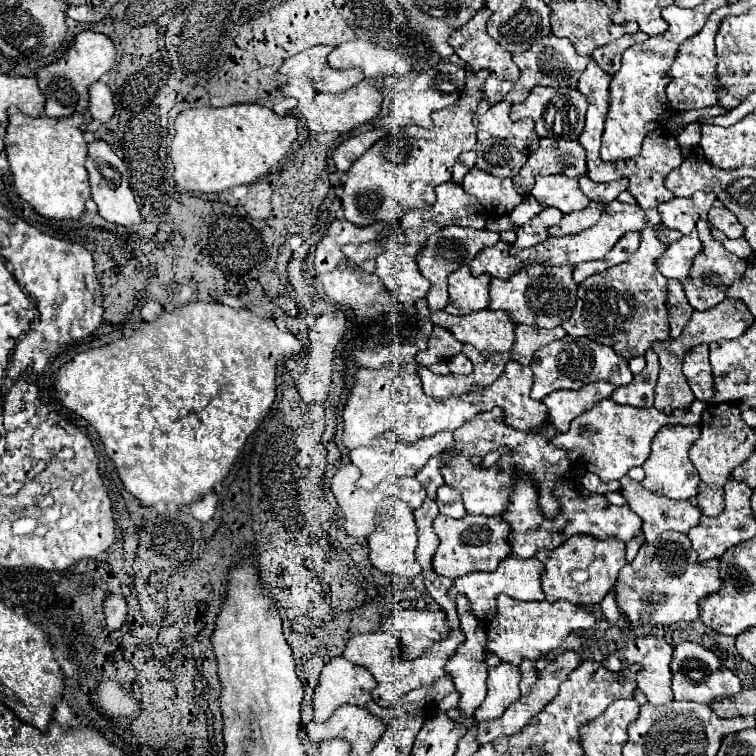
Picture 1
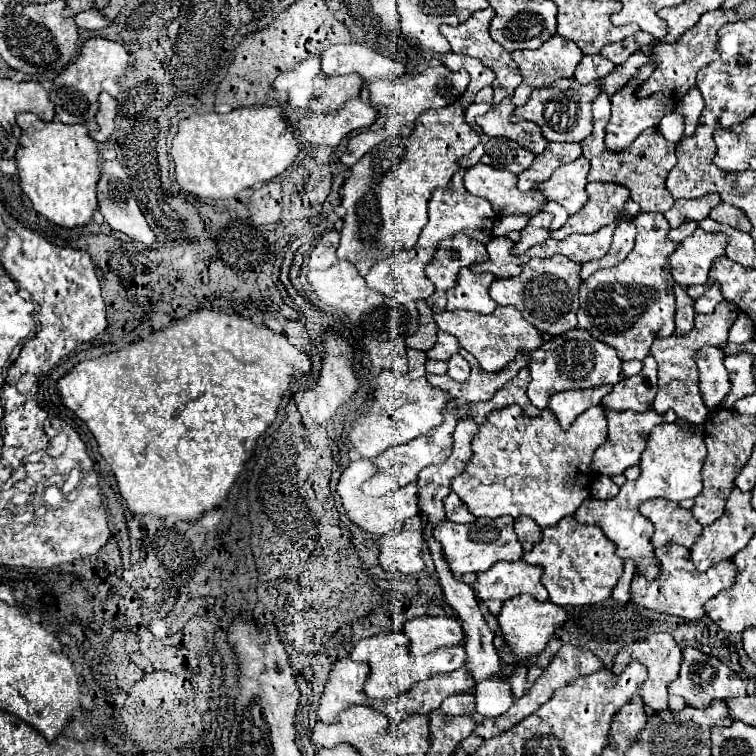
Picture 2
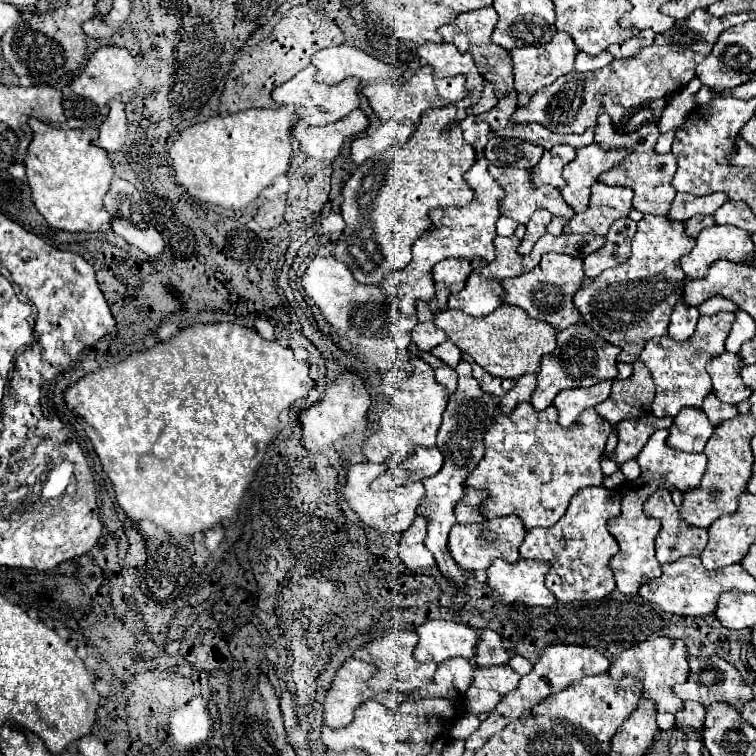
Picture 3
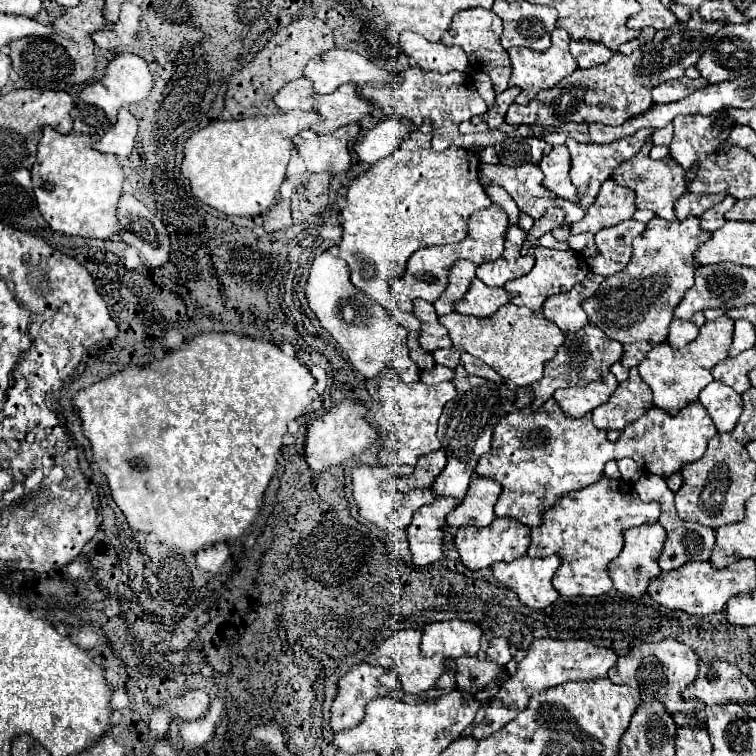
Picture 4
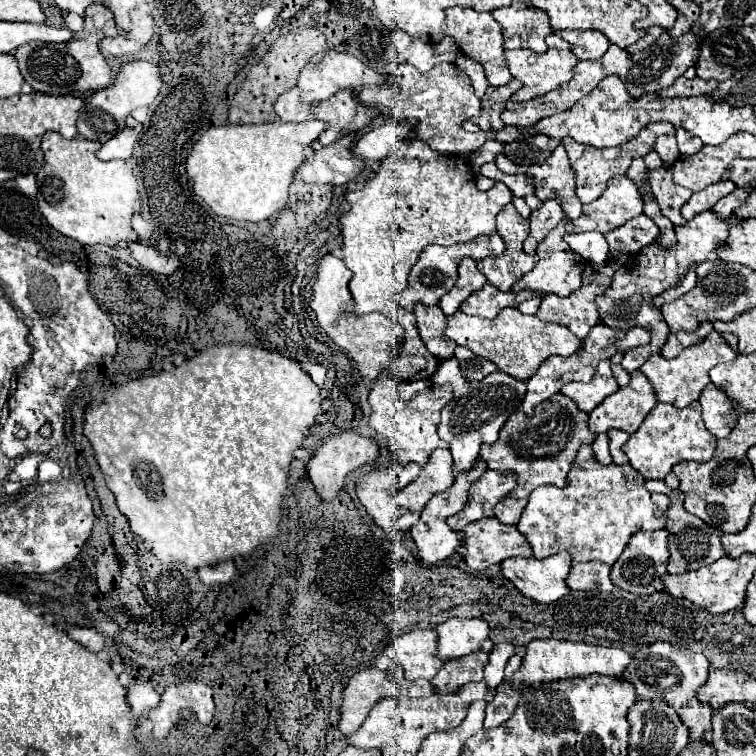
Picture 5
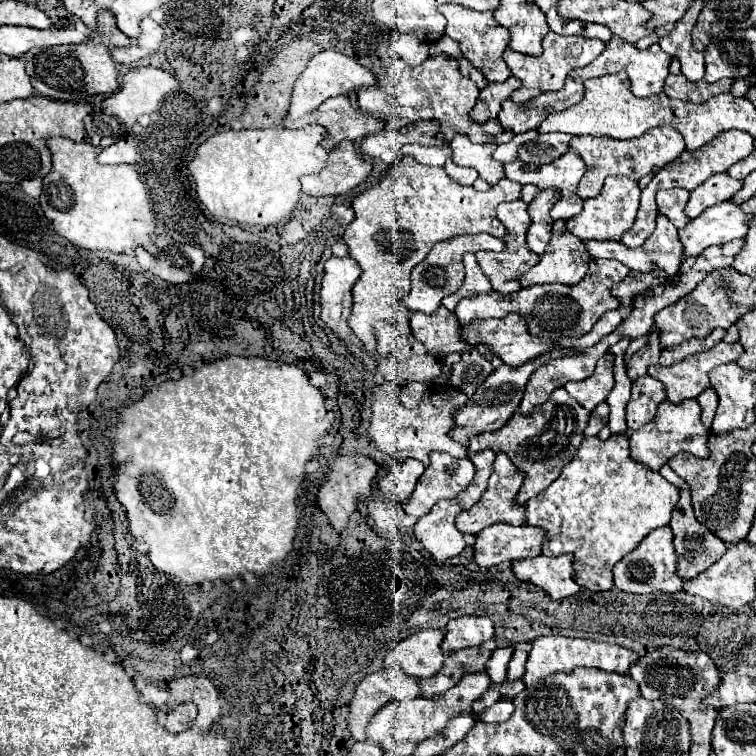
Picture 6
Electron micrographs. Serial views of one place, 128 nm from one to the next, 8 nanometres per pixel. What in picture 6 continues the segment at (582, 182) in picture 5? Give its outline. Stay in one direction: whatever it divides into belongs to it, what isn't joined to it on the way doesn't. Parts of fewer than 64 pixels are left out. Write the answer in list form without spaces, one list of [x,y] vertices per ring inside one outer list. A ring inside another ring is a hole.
[[[654,128],[652,132],[630,140],[616,140],[610,136],[574,136],[570,148],[580,154],[588,166],[588,172],[578,184],[578,196],[586,200],[600,194],[606,176],[628,176],[630,180],[638,182],[646,174],[664,168],[684,152],[684,138],[674,128]]]

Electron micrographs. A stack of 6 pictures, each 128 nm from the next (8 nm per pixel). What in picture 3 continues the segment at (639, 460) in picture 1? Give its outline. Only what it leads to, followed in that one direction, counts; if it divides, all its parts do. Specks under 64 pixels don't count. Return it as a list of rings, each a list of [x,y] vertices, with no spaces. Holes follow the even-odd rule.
[[[644,414],[638,420],[624,420],[618,424],[618,446],[612,454],[612,460],[616,460],[618,464],[636,458],[642,450],[642,446],[646,444],[646,440],[654,434],[656,430],[656,422],[658,418],[652,414]]]

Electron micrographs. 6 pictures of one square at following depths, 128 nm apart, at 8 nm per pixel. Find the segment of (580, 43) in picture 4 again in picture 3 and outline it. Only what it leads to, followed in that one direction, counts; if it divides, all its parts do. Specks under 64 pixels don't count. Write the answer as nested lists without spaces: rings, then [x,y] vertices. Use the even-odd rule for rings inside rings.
[[[578,52],[576,56],[576,70],[578,72],[590,72],[590,70],[598,70],[598,68],[604,68],[606,64],[610,64],[614,56],[610,52],[600,52],[596,56],[588,56],[584,52]]]

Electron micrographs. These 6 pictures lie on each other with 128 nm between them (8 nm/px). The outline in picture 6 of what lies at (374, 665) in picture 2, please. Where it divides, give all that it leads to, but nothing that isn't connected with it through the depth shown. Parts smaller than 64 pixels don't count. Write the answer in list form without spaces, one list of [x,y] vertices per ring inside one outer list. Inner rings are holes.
[[[420,630],[400,644],[396,644],[390,656],[400,664],[400,668],[414,678],[430,678],[442,668],[444,654],[440,650],[444,630]]]

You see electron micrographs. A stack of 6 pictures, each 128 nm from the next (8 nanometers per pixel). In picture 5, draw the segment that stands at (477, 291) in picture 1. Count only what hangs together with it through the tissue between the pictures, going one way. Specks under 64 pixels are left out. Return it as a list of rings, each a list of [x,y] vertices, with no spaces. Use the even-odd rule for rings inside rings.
[[[486,284],[484,288],[480,288],[478,292],[470,294],[460,310],[464,314],[472,314],[472,316],[482,316],[482,318],[496,318],[496,314],[506,308],[506,306],[518,306],[520,302],[532,298],[534,292],[532,290],[524,290],[524,292],[500,292],[498,288]]]

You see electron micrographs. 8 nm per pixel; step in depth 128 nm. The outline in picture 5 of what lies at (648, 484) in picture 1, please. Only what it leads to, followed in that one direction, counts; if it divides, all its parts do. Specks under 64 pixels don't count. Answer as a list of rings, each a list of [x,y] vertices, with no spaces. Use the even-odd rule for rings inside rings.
[[[654,530],[654,532],[636,532],[632,542],[626,546],[622,556],[614,562],[610,578],[612,582],[632,594],[652,594],[654,590],[664,590],[662,576],[666,574],[668,566],[668,530]]]

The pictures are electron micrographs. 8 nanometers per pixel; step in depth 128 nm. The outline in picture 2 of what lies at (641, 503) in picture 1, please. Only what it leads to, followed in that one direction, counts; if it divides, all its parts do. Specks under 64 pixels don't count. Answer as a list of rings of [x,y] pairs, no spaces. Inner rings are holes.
[[[652,498],[640,504],[640,512],[654,522],[654,548],[680,544],[690,550],[700,536],[702,526],[692,518],[690,510],[672,508],[672,504],[664,498]]]

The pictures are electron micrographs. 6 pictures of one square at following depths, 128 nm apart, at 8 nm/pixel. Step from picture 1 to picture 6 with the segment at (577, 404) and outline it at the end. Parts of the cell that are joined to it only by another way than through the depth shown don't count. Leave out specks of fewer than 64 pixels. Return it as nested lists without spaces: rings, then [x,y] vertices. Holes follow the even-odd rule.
[[[606,352],[598,360],[598,366],[590,378],[580,380],[580,382],[568,382],[568,384],[564,384],[564,388],[580,406],[584,406],[588,412],[592,412],[600,402],[606,400],[606,396],[610,394],[610,390],[614,386],[612,366],[614,366],[614,354]]]

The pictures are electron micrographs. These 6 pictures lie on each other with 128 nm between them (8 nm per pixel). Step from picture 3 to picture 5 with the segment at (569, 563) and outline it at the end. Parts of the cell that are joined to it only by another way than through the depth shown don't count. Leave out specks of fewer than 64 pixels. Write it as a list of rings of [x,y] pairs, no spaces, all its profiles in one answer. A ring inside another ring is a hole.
[[[584,444],[578,450],[576,460],[568,472],[568,484],[564,488],[558,486],[540,486],[530,494],[528,506],[522,512],[516,528],[528,538],[534,550],[534,558],[544,559],[560,551],[570,552],[572,568],[568,574],[568,586],[572,590],[602,590],[608,592],[614,588],[610,580],[610,568],[618,560],[618,556],[628,546],[632,534],[640,530],[660,530],[666,526],[666,510],[670,498],[666,494],[656,494],[646,490],[646,478],[634,470],[630,464],[600,464],[594,456],[592,446]]]

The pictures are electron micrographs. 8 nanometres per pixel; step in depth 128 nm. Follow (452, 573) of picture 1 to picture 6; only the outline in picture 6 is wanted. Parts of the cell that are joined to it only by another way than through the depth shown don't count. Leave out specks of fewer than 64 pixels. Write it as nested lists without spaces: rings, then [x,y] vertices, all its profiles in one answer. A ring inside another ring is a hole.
[[[492,524],[476,534],[474,562],[490,568],[504,560],[520,560],[528,556],[540,556],[546,532],[536,526],[508,526]]]

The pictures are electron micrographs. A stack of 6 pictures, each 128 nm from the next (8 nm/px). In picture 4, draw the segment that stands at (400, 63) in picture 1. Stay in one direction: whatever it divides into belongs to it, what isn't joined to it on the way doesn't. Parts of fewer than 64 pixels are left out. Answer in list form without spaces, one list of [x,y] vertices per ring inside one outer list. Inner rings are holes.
[[[328,50],[316,58],[312,58],[306,68],[304,76],[312,82],[318,94],[330,94],[342,84],[376,84],[386,82],[384,70],[376,68],[368,58],[350,52],[350,50]]]

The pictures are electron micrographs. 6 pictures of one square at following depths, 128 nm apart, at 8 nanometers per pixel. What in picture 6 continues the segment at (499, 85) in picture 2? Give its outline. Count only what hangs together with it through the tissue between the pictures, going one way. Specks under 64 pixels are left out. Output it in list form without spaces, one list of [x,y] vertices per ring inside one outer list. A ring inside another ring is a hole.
[[[442,4],[440,12],[448,20],[446,36],[460,42],[460,50],[464,52],[464,56],[484,74],[486,80],[502,82],[504,78],[510,76],[510,70],[508,70],[508,66],[502,58],[502,52],[508,48],[510,32],[506,28],[502,28],[500,24],[496,24],[492,12],[478,12],[478,10],[472,10],[472,8],[458,6],[458,4]]]

